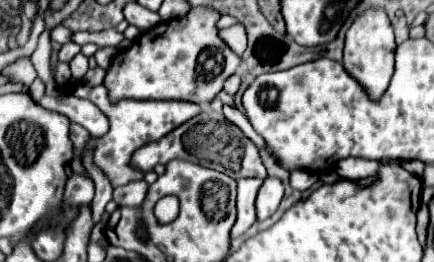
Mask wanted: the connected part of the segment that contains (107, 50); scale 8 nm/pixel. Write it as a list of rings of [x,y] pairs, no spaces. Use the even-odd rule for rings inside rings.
[[[102,47],[102,49],[98,49],[96,53],[94,53],[94,59],[96,59],[96,63],[98,63],[98,67],[102,67],[104,71],[108,71],[108,63],[112,61],[112,55],[116,55],[116,47]]]

